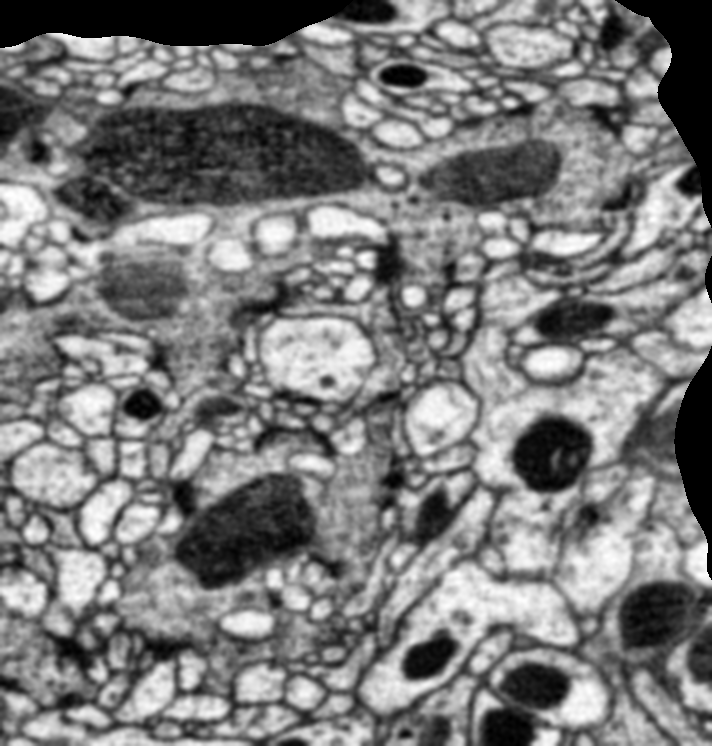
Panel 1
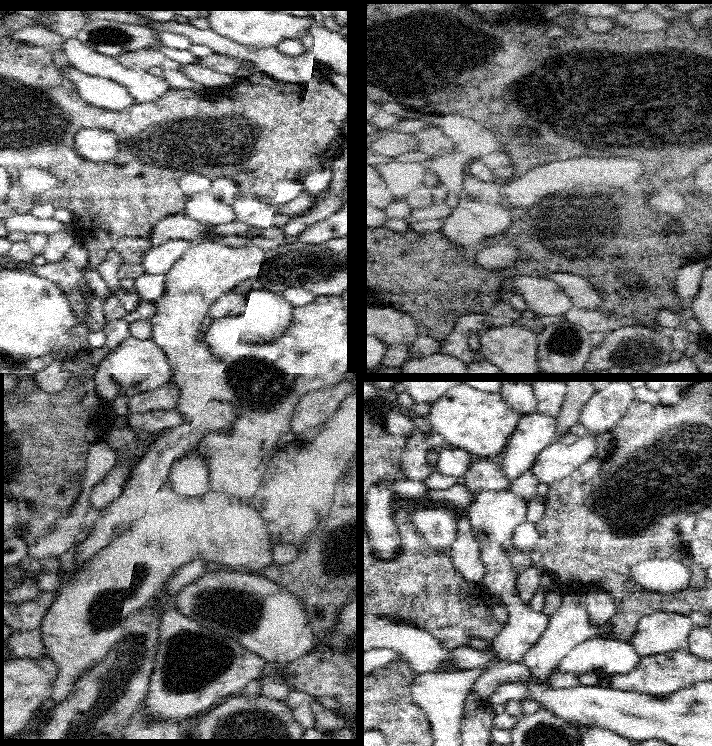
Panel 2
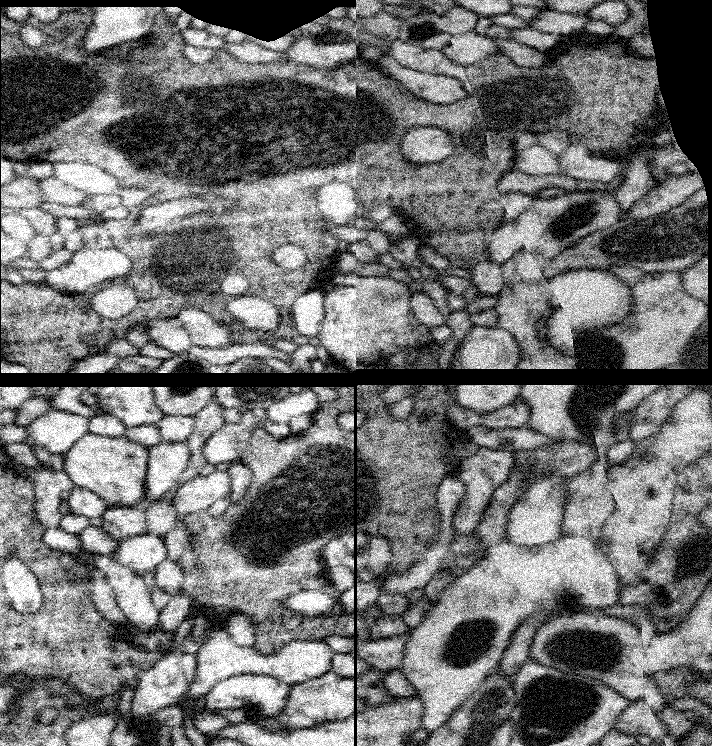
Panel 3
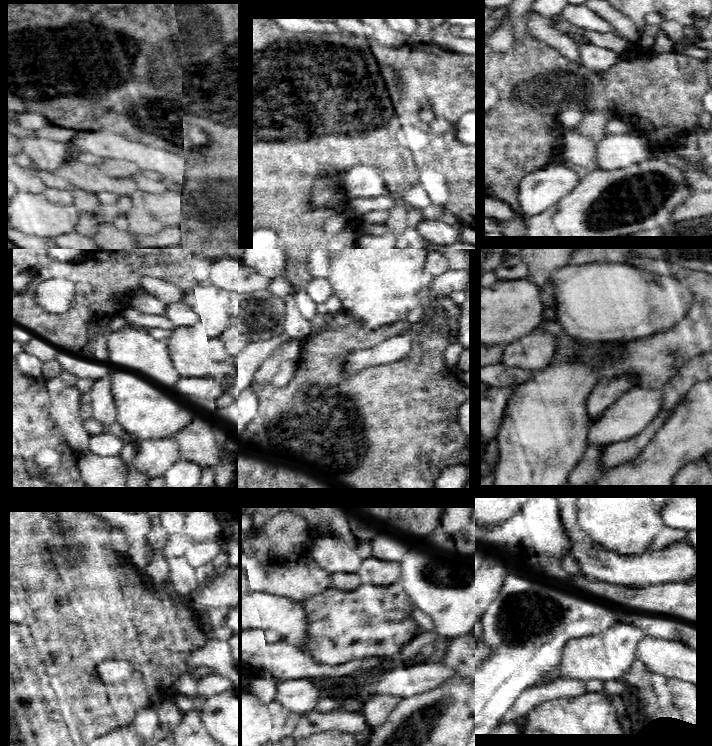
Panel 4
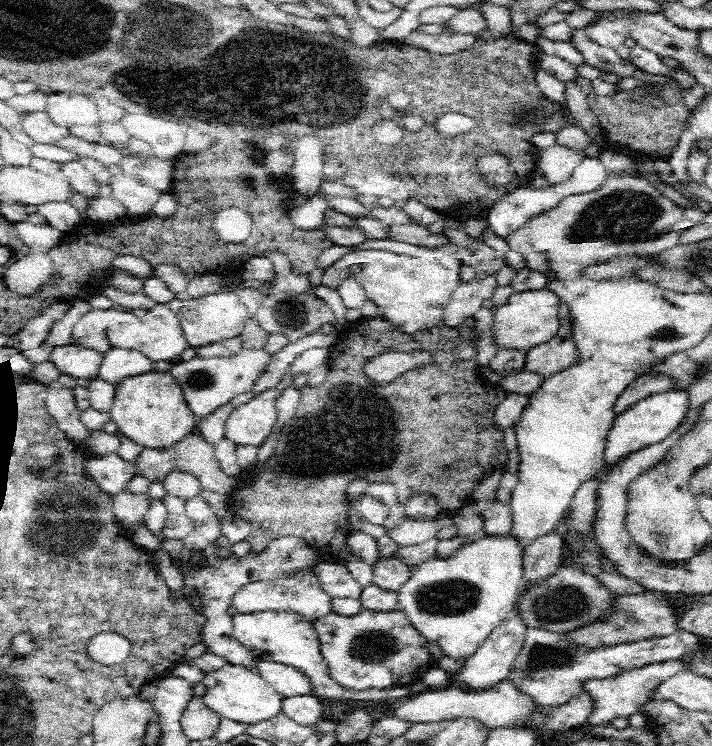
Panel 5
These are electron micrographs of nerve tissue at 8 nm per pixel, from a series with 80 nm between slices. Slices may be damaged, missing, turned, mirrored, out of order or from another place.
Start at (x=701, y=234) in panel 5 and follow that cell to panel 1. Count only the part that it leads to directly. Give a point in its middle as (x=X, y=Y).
(x=649, y=264)

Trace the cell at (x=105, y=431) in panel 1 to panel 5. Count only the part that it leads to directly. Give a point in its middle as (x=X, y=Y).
(x=148, y=327)

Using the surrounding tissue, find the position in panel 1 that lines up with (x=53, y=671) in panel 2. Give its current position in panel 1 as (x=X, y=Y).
(x=366, y=729)

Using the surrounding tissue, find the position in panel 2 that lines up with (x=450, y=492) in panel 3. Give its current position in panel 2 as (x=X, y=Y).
(x=98, y=459)

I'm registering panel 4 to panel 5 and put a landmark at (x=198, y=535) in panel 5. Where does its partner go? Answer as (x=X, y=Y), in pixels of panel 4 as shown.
(x=200, y=552)

